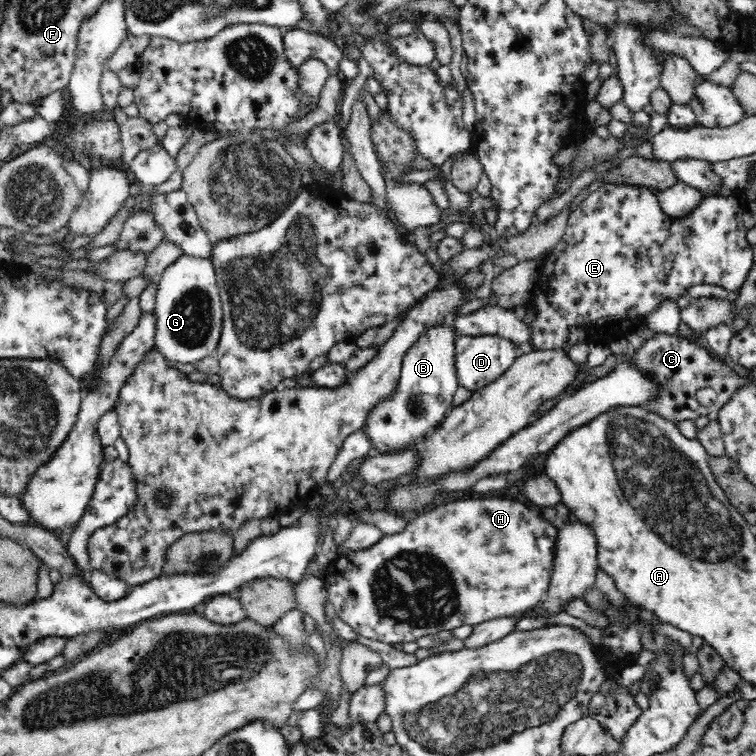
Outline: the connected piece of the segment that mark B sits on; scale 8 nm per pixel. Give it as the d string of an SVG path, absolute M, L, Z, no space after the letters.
M440 321L427 326L407 350L402 362L400 380L398 380L398 386L394 388L394 394L390 395L389 399L384 400L382 404L378 404L370 412L366 424L362 426L362 430L368 437L372 447L375 447L379 453L386 454L410 448L413 442L416 443L418 440L426 438L427 433L430 433L444 420L447 414L446 410L452 408L452 398L459 385L454 366L457 337L457 328L454 327L454 324L450 326L445 321Z

